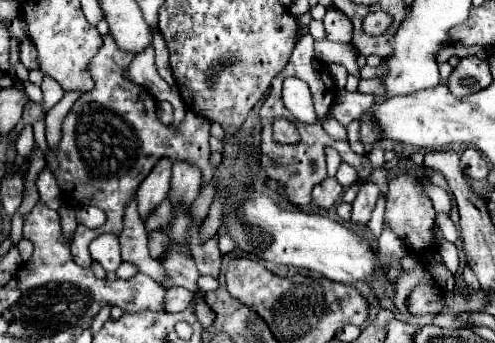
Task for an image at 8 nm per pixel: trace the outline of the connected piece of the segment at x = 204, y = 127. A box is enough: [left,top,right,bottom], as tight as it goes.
[47,35,215,267]

